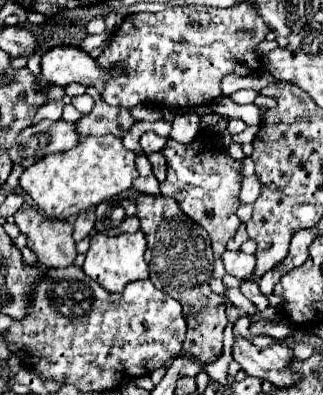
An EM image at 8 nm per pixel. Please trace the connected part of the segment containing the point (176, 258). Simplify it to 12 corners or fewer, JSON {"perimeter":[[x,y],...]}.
{"perimeter":[[174,199],[136,205],[150,281],[182,305],[182,349],[222,353],[210,237]]}

